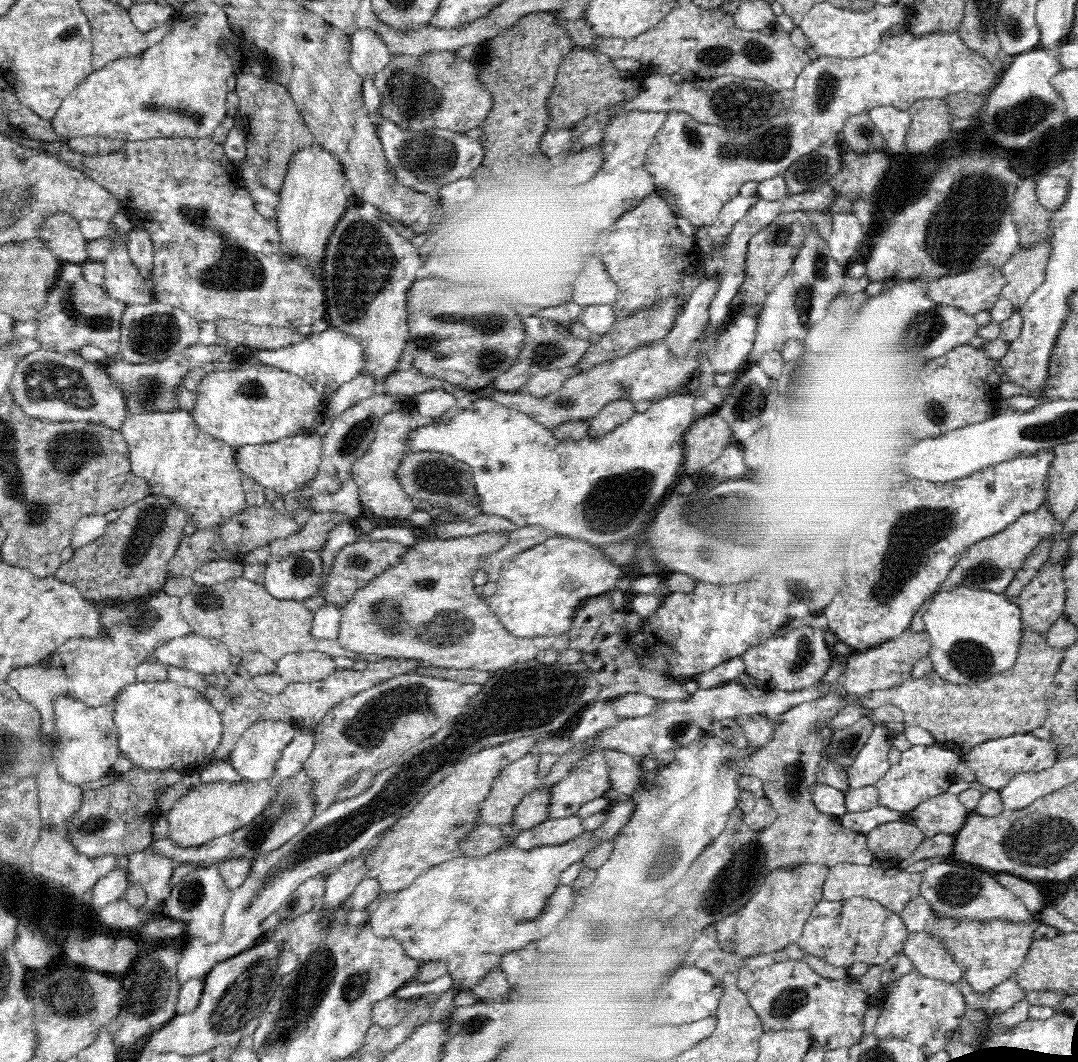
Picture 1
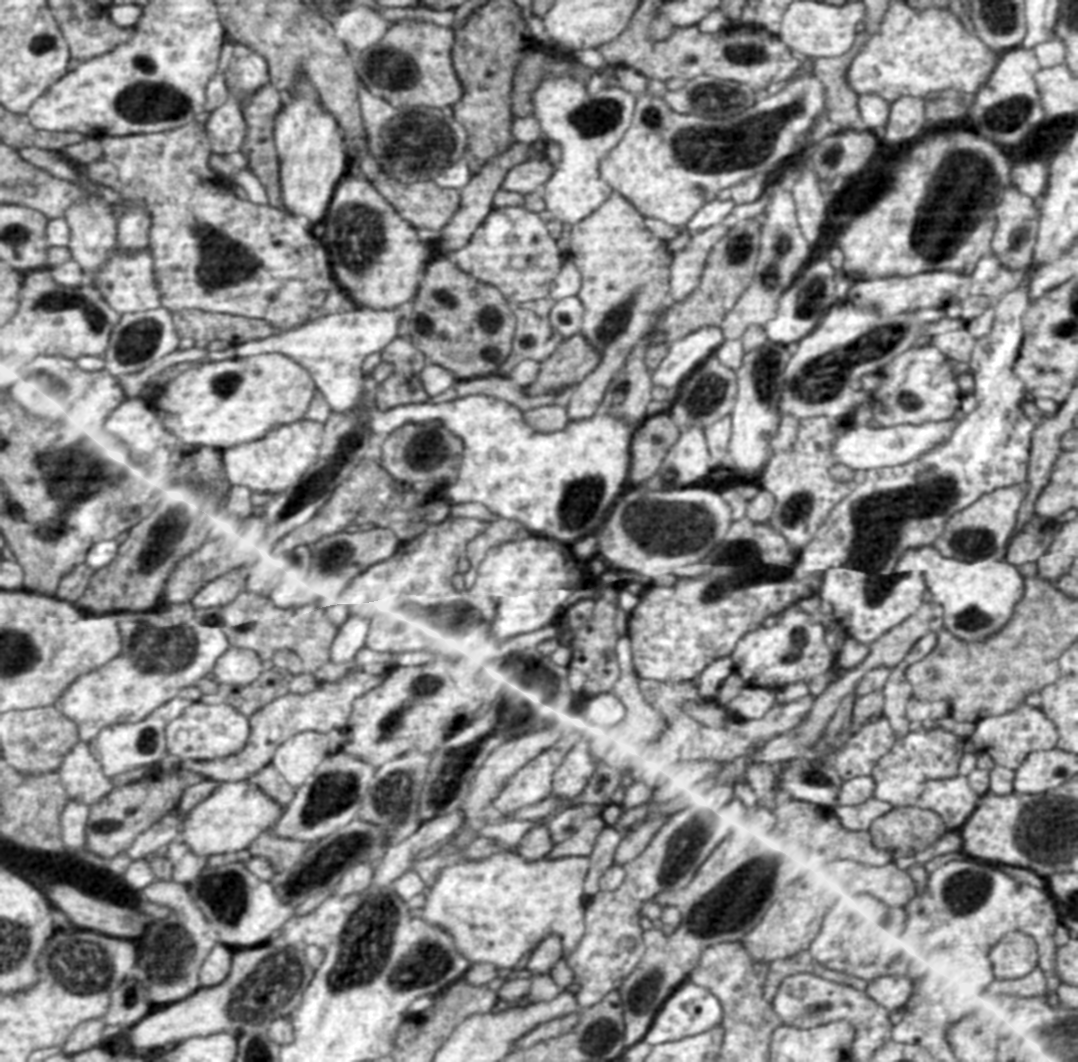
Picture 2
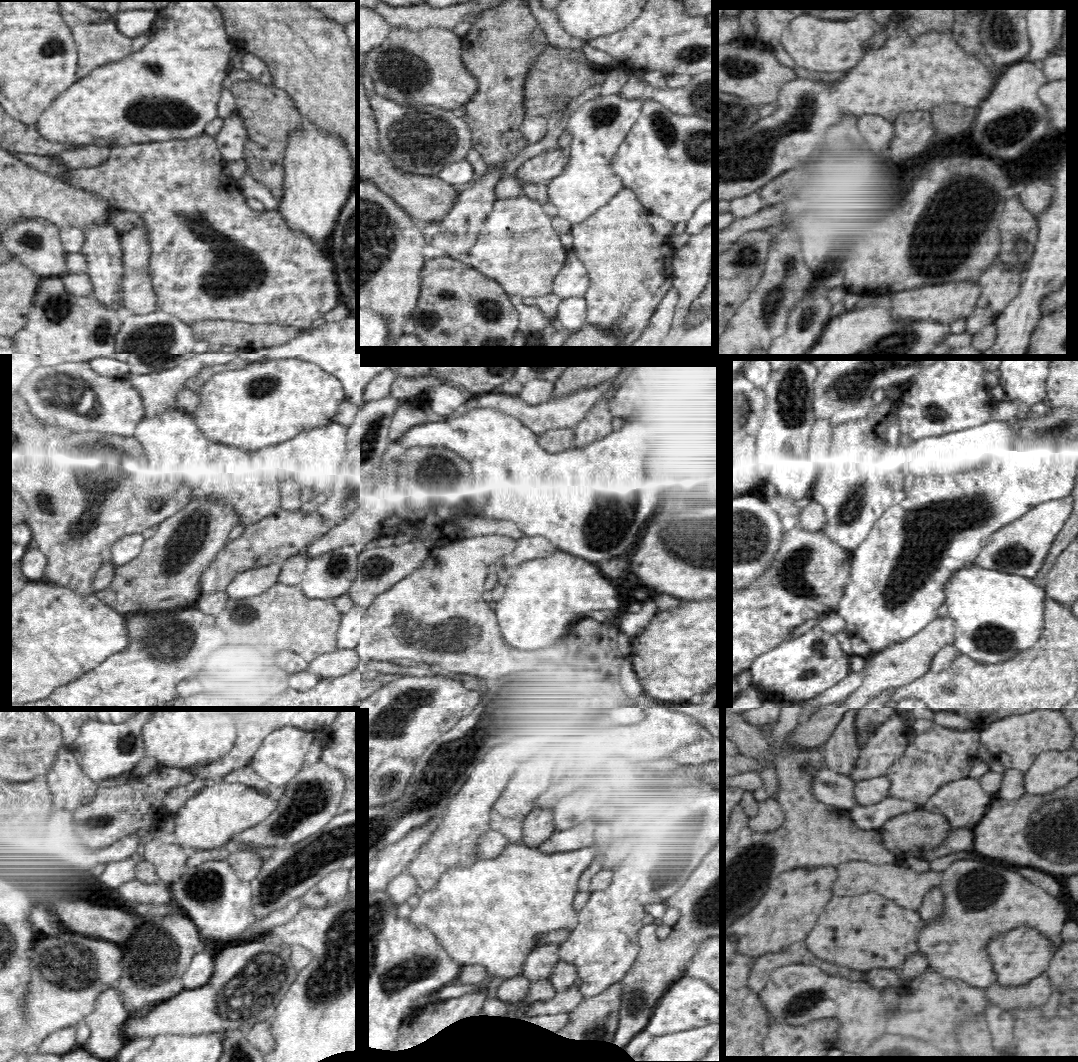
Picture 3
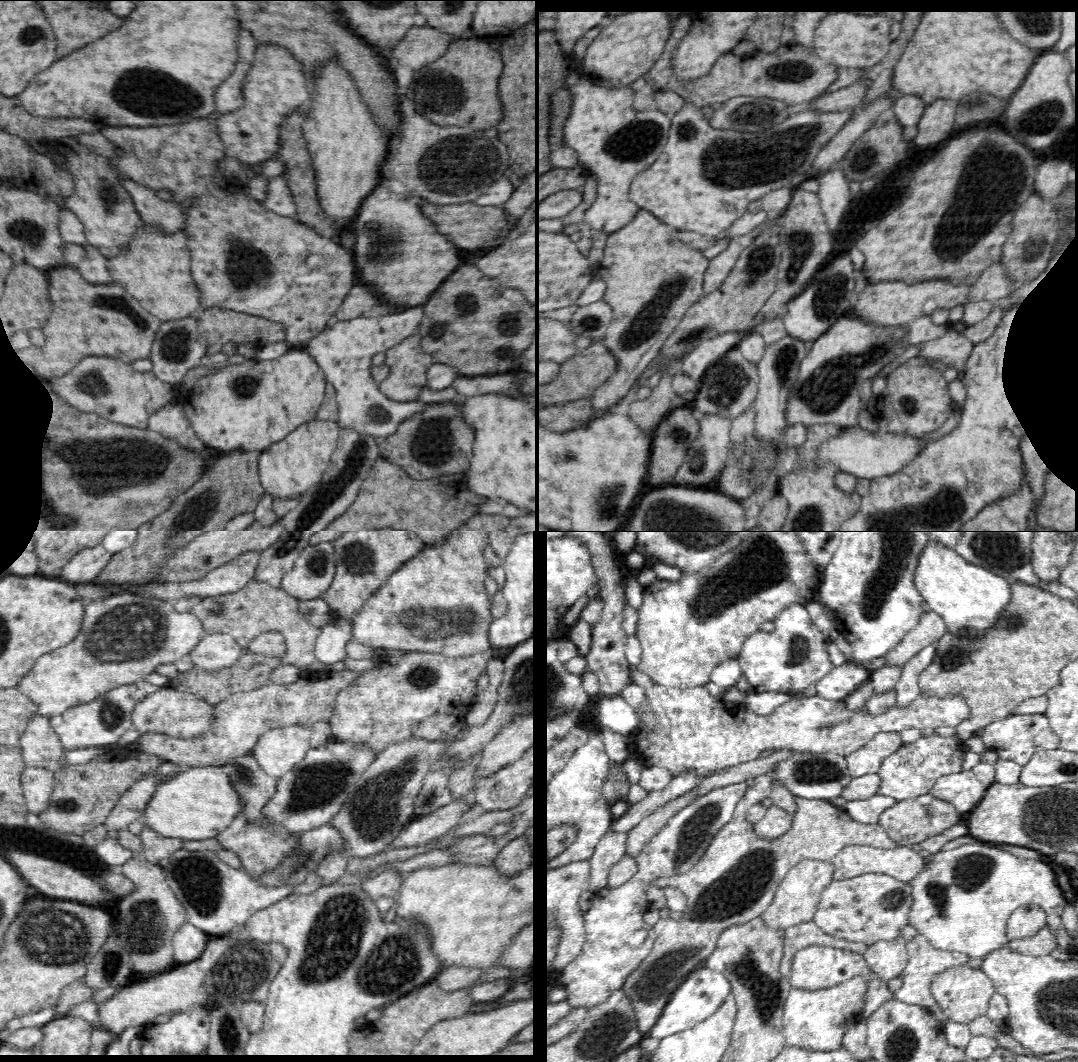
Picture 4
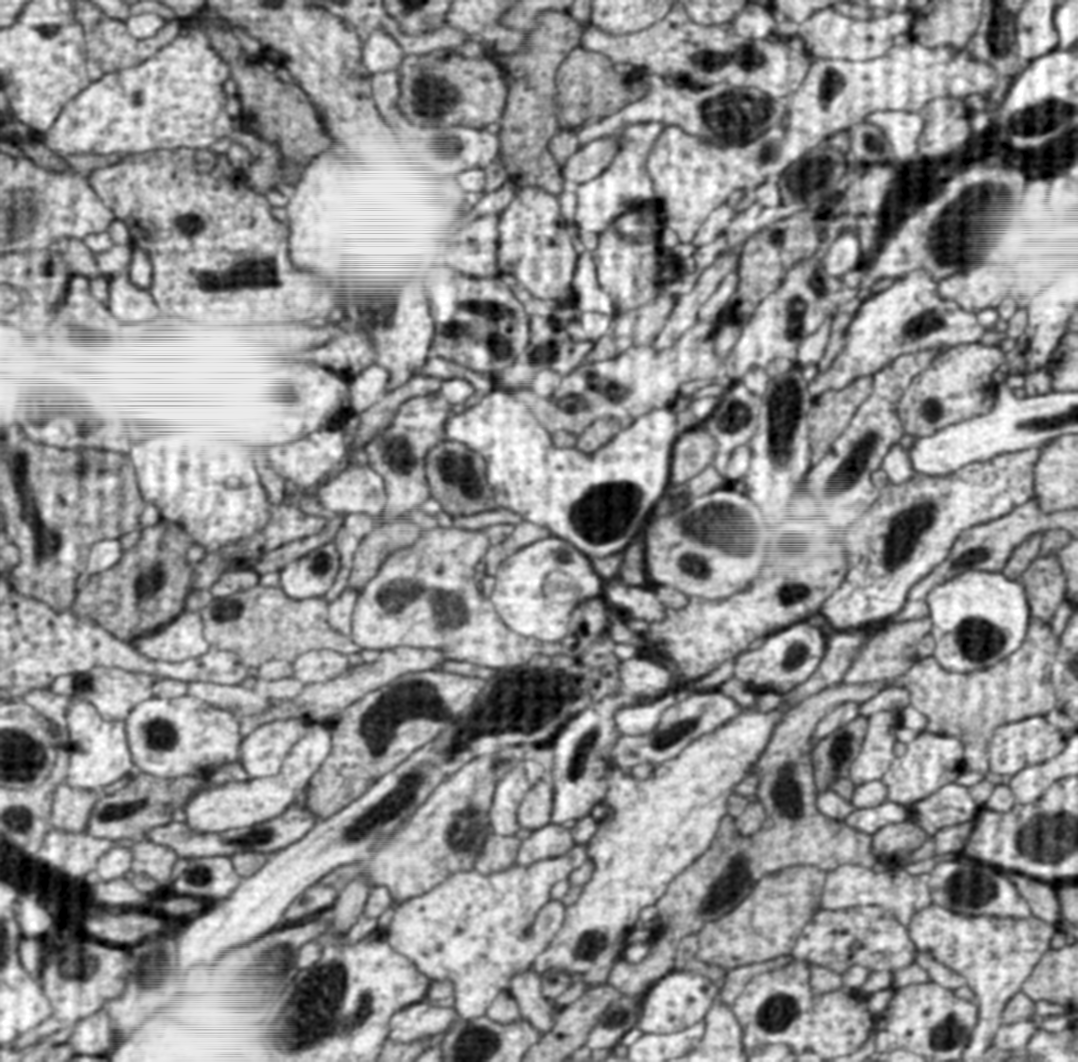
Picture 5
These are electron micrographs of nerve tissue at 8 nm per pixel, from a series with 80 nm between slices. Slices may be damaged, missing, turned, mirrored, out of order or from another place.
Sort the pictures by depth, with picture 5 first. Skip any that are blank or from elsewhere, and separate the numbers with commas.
5, 1, 3, 2, 4

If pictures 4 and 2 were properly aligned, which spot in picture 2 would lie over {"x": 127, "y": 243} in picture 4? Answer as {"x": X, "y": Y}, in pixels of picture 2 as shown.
{"x": 103, "y": 245}

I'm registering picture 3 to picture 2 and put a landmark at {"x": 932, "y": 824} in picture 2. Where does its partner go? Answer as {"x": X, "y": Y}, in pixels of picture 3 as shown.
{"x": 941, "y": 824}

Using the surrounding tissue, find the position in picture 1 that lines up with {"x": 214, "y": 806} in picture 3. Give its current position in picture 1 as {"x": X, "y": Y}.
{"x": 198, "y": 807}

